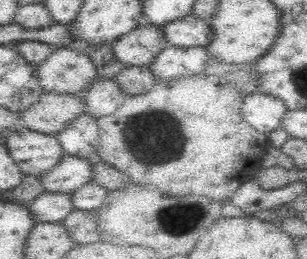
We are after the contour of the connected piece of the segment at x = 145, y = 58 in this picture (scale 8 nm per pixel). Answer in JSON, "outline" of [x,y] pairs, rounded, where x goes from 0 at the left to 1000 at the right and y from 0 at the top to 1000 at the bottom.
{"outline":[[[489,89],[394,135],[332,216],[352,259],[479,255],[547,181],[534,124]]]}

